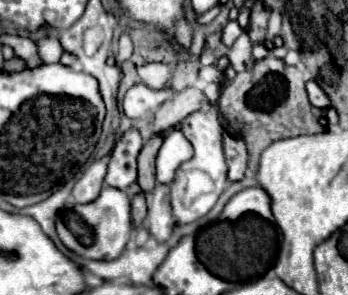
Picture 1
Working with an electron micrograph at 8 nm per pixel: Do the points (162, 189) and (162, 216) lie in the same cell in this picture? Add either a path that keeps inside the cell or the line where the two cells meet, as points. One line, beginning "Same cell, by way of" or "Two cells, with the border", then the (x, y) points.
Same cell, by way of (156, 215)

